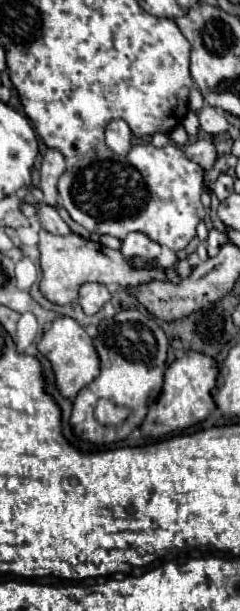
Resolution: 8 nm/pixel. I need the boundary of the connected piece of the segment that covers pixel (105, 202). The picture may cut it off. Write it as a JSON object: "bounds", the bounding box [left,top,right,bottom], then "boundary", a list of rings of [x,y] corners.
{"bounds":[58,144,204,252],"boundary":[[[106,144],[96,146],[90,154],[82,156],[72,168],[68,168],[58,180],[60,204],[70,212],[70,216],[82,224],[88,232],[108,234],[118,240],[124,240],[130,232],[142,232],[150,240],[166,246],[174,252],[180,252],[188,246],[188,242],[196,236],[196,226],[204,220],[204,206],[200,202],[200,194],[204,192],[204,170],[190,162],[182,148],[176,144],[166,144],[164,148],[154,148],[152,144],[132,146],[126,158],[118,158],[118,154],[110,154]]]}

